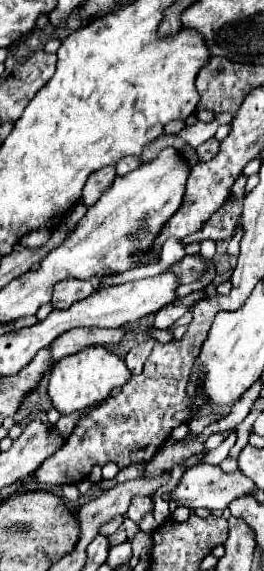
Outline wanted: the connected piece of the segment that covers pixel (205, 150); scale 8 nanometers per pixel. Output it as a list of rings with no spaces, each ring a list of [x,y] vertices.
[[[207,140],[201,146],[196,148],[196,153],[201,162],[207,162],[210,159],[214,158],[219,151],[220,144],[214,142],[214,140]]]

